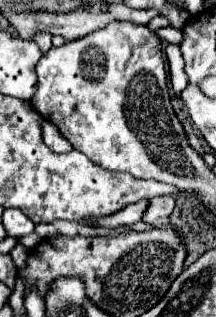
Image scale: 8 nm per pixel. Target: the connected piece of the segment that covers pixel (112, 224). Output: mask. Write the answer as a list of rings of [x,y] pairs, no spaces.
[[[147,200],[137,202],[133,206],[125,206],[125,210],[119,210],[117,214],[111,214],[109,218],[99,218],[99,220],[91,218],[89,222],[95,228],[117,228],[117,226],[123,226],[123,224],[133,226],[133,224],[137,224],[141,220],[141,214],[145,212],[145,208],[147,208]]]

